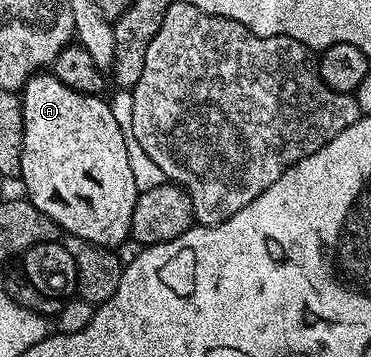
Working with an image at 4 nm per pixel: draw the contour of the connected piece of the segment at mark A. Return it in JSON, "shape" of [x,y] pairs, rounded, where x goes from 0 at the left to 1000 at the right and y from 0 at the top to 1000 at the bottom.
{"shape":[[[100,202],[75,221],[59,255],[59,437],[51,507],[65,507],[62,541],[78,566],[151,619],[175,658],[197,655],[226,683],[283,695],[323,695],[348,675],[356,650],[361,571],[372,541],[358,473],[342,448],[340,395],[296,294],[278,272],[224,263],[178,246],[137,202]]]}

